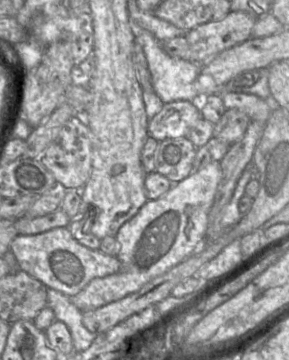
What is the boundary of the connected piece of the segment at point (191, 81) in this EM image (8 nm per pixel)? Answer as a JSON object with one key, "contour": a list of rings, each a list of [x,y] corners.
{"contour":[[[133,22],[132,30],[136,37],[136,43],[141,45],[146,57],[153,91],[164,104],[180,100],[192,101],[197,97],[209,96],[199,91],[198,76],[201,71],[200,64],[169,56],[163,51],[161,43],[149,31],[139,28]]]}

